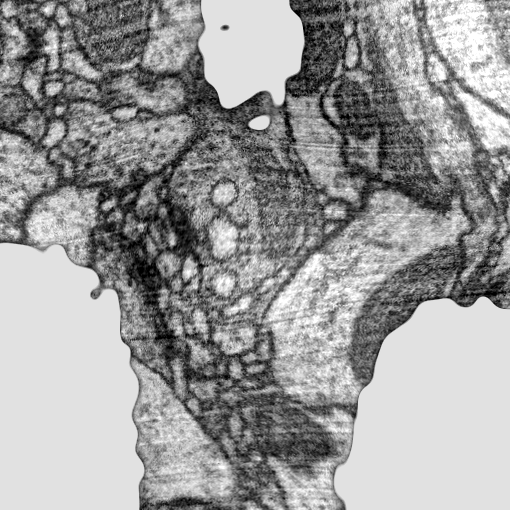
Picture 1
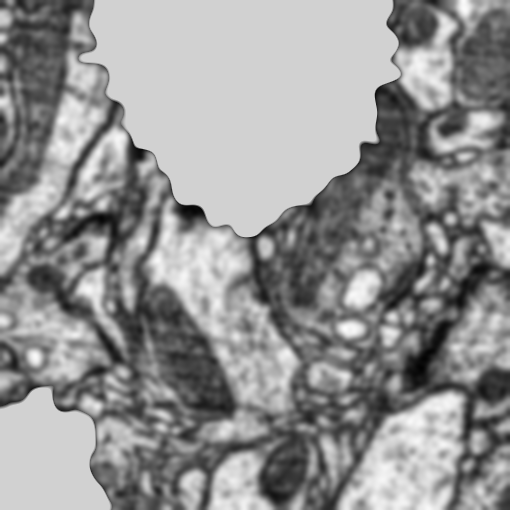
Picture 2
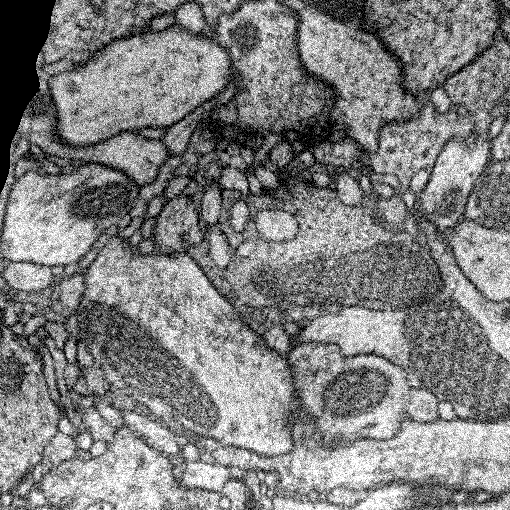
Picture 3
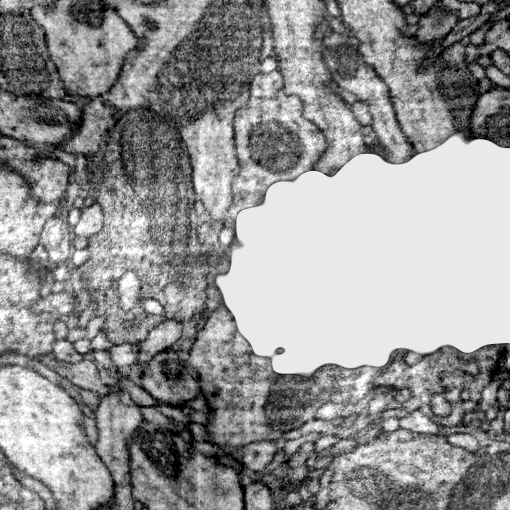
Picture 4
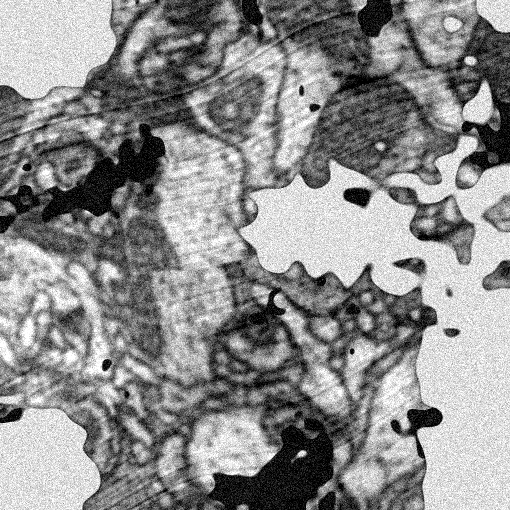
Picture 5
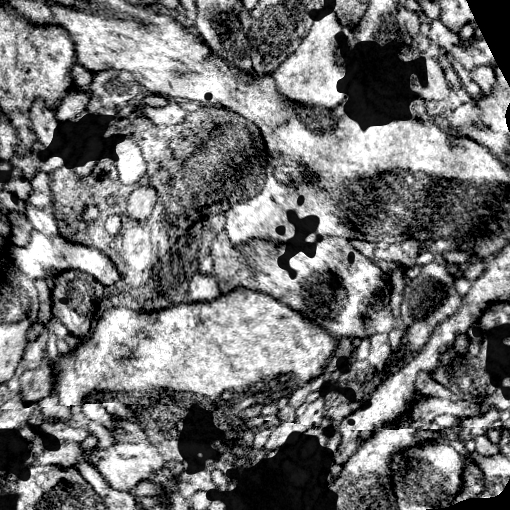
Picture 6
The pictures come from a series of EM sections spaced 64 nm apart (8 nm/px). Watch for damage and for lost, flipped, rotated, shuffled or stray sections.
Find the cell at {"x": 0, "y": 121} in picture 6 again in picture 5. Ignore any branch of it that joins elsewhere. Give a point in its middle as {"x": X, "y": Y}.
{"x": 359, "y": 355}

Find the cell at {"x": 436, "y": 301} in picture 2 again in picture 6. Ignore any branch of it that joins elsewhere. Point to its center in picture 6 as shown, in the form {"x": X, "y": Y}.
{"x": 43, "y": 122}

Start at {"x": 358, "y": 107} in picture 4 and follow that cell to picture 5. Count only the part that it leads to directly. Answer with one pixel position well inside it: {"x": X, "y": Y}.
{"x": 156, "y": 63}

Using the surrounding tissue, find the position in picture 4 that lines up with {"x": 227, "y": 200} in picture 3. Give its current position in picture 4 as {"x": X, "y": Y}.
{"x": 123, "y": 338}

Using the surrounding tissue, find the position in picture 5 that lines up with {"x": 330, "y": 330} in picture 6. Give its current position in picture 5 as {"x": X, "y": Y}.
{"x": 194, "y": 114}

